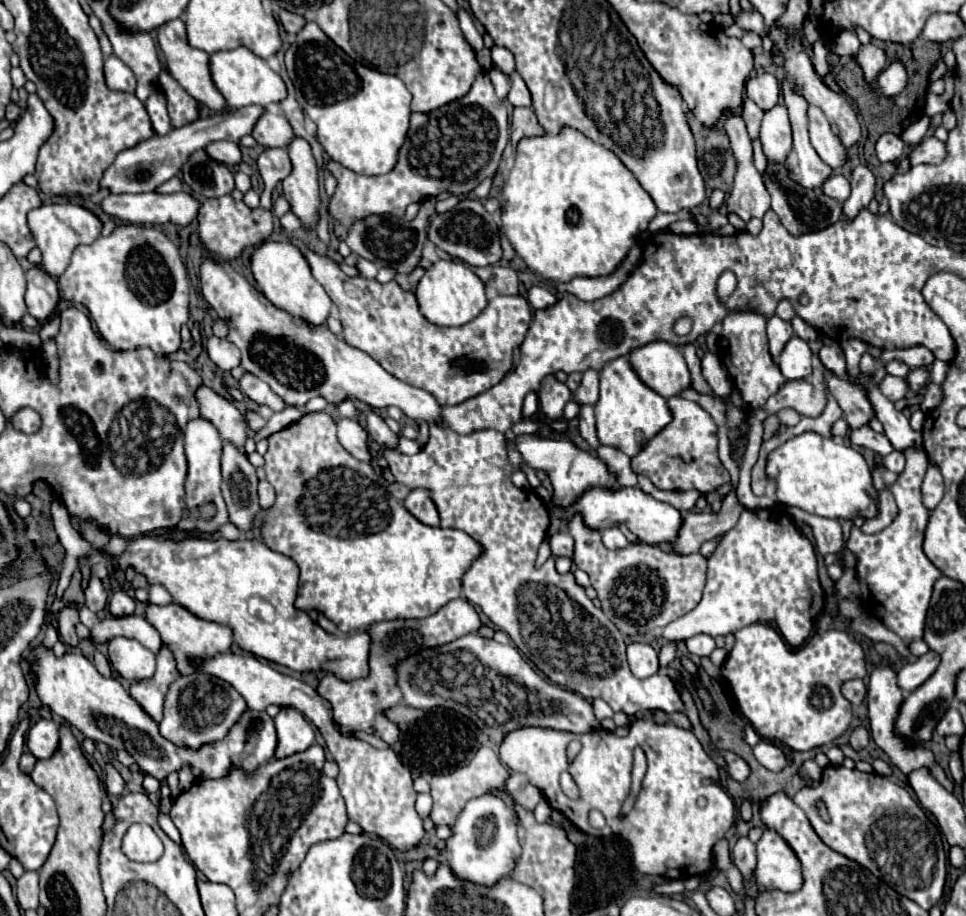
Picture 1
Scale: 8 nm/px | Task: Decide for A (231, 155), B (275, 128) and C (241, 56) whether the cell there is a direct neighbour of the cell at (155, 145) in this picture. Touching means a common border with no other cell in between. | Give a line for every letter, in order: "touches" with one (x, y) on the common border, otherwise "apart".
A: touches (223, 140)
B: touches (256, 121)
C: touches (246, 105)

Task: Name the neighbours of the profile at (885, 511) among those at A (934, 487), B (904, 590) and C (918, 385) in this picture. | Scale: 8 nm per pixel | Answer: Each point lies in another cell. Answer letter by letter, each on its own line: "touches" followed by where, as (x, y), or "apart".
A: apart
B: touches (892, 519)
C: apart

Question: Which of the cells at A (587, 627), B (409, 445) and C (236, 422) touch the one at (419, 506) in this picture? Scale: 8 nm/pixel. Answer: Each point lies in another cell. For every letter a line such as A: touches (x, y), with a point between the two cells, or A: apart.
A: touches (432, 500)
B: apart
C: apart

